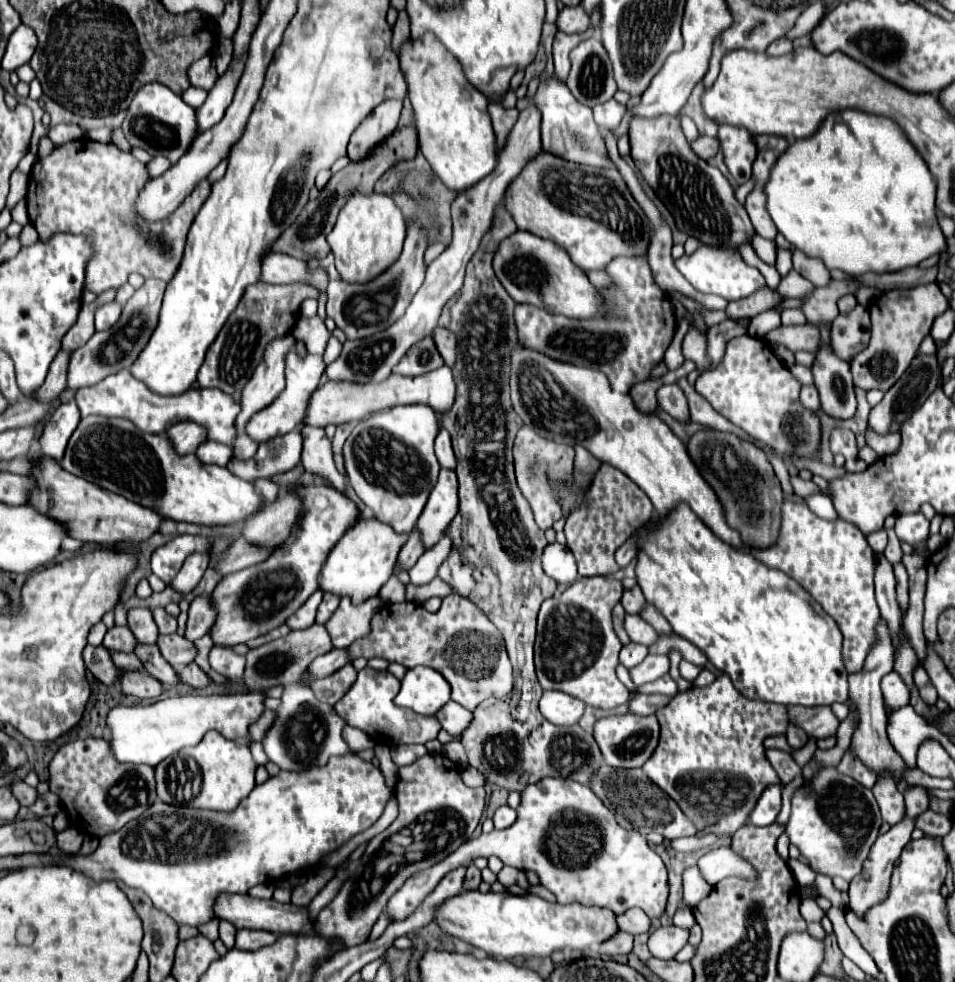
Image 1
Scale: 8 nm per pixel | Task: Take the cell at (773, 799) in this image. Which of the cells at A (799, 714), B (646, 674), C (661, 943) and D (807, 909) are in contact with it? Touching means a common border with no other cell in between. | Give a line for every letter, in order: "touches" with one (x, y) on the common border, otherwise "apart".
A: apart
B: apart
C: apart
D: apart

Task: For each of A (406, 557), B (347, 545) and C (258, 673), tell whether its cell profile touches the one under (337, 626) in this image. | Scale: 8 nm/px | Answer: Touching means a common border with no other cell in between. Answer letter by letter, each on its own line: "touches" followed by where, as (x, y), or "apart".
A: apart
B: touches (357, 604)
C: touches (330, 635)

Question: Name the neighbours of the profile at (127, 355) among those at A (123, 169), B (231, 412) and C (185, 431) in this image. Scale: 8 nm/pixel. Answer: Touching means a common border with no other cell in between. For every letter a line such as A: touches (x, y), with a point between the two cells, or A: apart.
A: touches (156, 280)
B: touches (102, 380)
C: apart

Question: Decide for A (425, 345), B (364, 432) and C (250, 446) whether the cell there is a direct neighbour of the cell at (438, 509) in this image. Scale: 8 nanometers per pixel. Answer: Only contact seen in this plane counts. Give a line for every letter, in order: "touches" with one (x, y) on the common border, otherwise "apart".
A: apart
B: touches (428, 496)
C: apart

